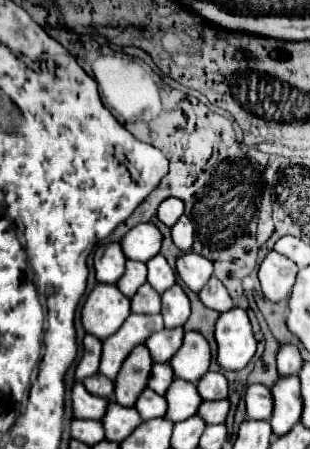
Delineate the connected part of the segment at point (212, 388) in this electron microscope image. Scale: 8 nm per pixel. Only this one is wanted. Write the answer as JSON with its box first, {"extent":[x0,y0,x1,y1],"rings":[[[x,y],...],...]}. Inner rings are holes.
{"extent":[197,373,227,401],"rings":[[[205,373],[201,381],[197,383],[197,391],[201,393],[203,401],[215,401],[215,399],[227,399],[227,379],[221,373]]]}

